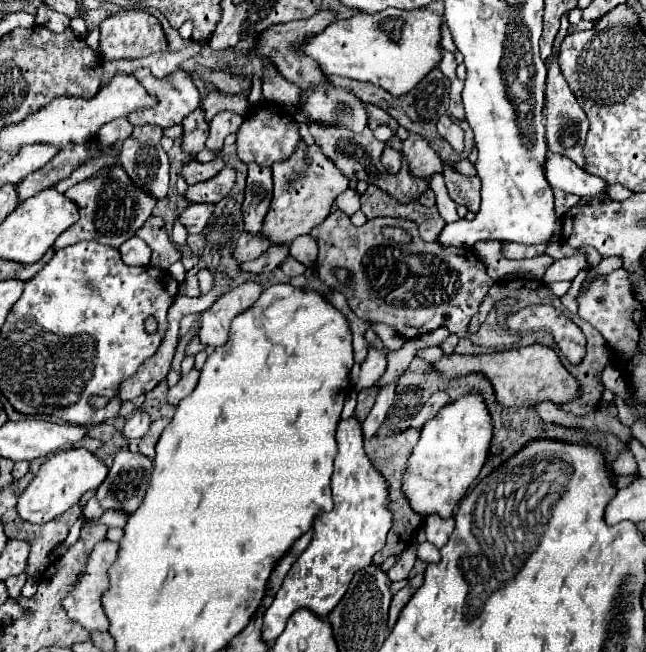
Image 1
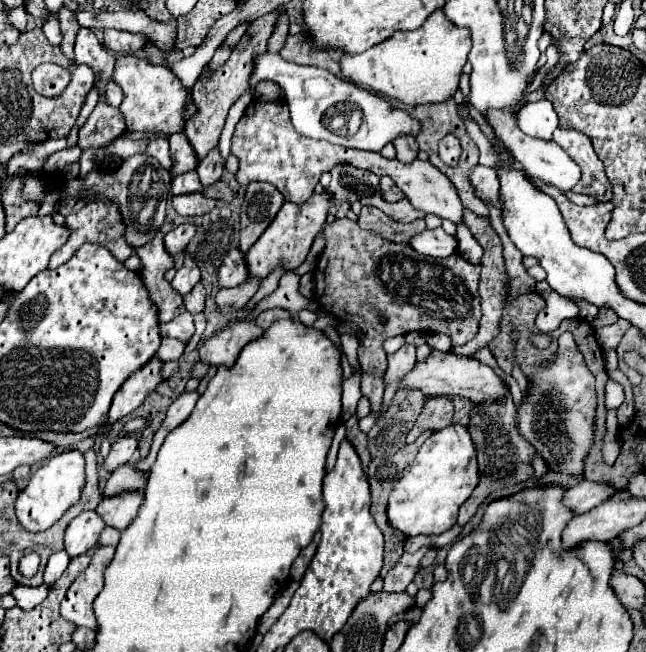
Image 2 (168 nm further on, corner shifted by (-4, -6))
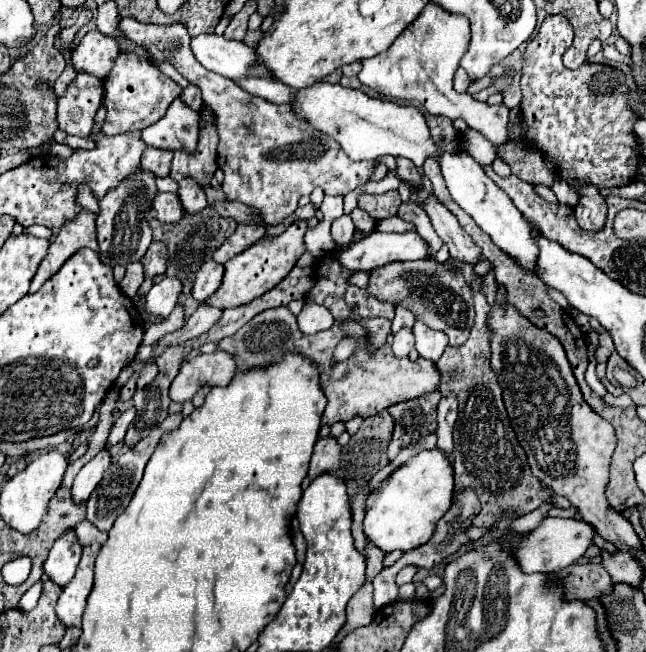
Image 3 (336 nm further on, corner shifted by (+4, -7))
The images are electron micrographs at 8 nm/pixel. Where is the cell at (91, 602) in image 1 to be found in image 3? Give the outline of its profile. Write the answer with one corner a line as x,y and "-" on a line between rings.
96,542
84,548
76,576
70,580
68,586
64,586
64,590
58,598
56,614
66,626
80,626
84,604
86,604
86,598
92,590
94,560
96,560
98,552
100,552
100,544
96,544

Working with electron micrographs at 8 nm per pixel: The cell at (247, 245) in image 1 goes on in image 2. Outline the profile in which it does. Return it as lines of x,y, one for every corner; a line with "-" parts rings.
234,249
230,251
218,269
218,287
236,287
238,283
244,283
248,279
248,269
244,263
244,253

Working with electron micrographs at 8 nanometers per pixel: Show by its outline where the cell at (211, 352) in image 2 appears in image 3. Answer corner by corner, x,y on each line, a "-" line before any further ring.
224,350
214,354
200,354
190,362
184,362
178,376
170,386
170,398
174,402
190,400
202,382
210,386
226,386
236,374
236,360

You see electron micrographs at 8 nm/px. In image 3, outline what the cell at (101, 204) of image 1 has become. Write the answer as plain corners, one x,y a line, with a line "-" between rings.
82,210
76,214
74,220
68,220
60,232
56,234
48,254
44,256
44,260
40,262
36,276
32,278
30,284
30,292
40,290
40,286
44,284
44,280
48,280
50,276
54,276
60,266
80,248
92,248
94,252
100,252
98,248
98,240
96,240
96,214

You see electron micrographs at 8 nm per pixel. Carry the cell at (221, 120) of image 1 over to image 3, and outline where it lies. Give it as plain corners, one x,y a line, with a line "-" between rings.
184,178
178,182
178,196
180,196
180,202
184,204
184,210
186,214
196,214
200,212
208,202
206,202
206,190
196,184
198,180
194,178

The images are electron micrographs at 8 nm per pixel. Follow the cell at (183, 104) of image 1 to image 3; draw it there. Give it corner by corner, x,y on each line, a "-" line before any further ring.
122,52
116,58
112,72
104,78
104,106
108,110
102,132
108,136
144,130
146,126
164,118
170,102
182,92
172,78
164,76
156,64
134,52

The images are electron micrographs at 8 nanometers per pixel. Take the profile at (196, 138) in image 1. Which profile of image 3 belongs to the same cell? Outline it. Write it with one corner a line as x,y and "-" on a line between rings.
146,148
142,156
142,168
148,168
156,176
168,176
170,174
170,162
172,162
172,152
170,150
160,150
160,148

